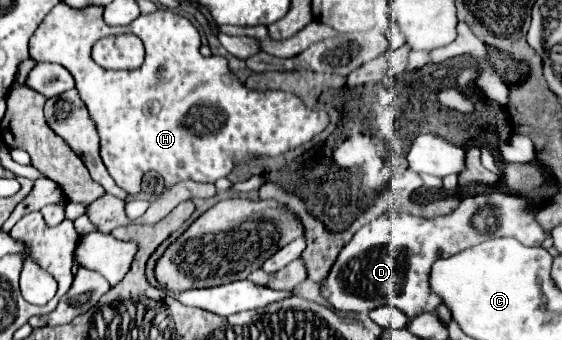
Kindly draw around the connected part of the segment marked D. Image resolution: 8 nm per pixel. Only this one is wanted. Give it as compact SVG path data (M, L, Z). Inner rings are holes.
M490 192L488 196L486 194L468 196L448 216L436 216L430 220L390 210L378 216L376 220L372 220L370 224L362 226L352 236L352 240L340 250L336 264L332 264L326 280L322 280L322 296L336 310L342 310L342 312L370 312L372 308L392 304L412 320L424 312L432 312L440 304L440 298L428 286L430 266L438 258L448 258L464 248L472 248L484 240L502 238L502 236L516 238L524 246L540 246L542 240L546 238L546 232L534 220L534 212L528 210L528 202L524 198L502 194L502 192Z

